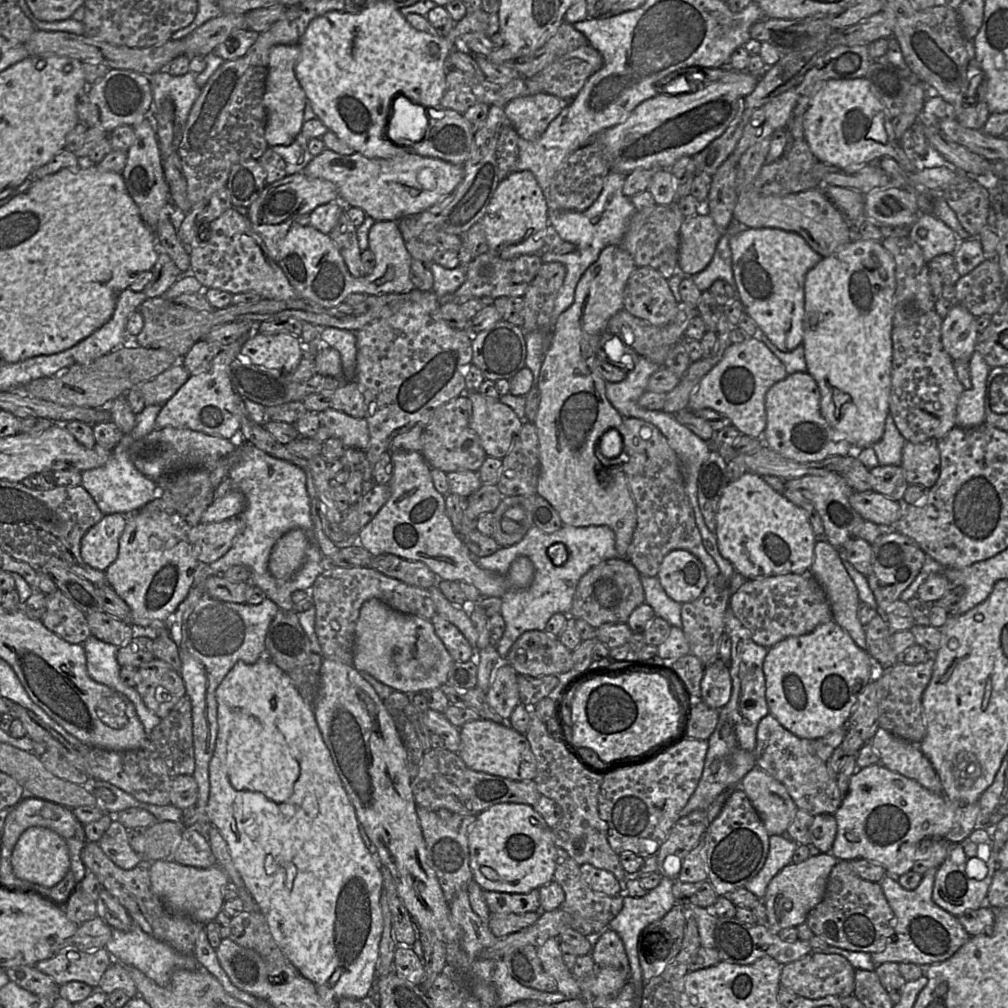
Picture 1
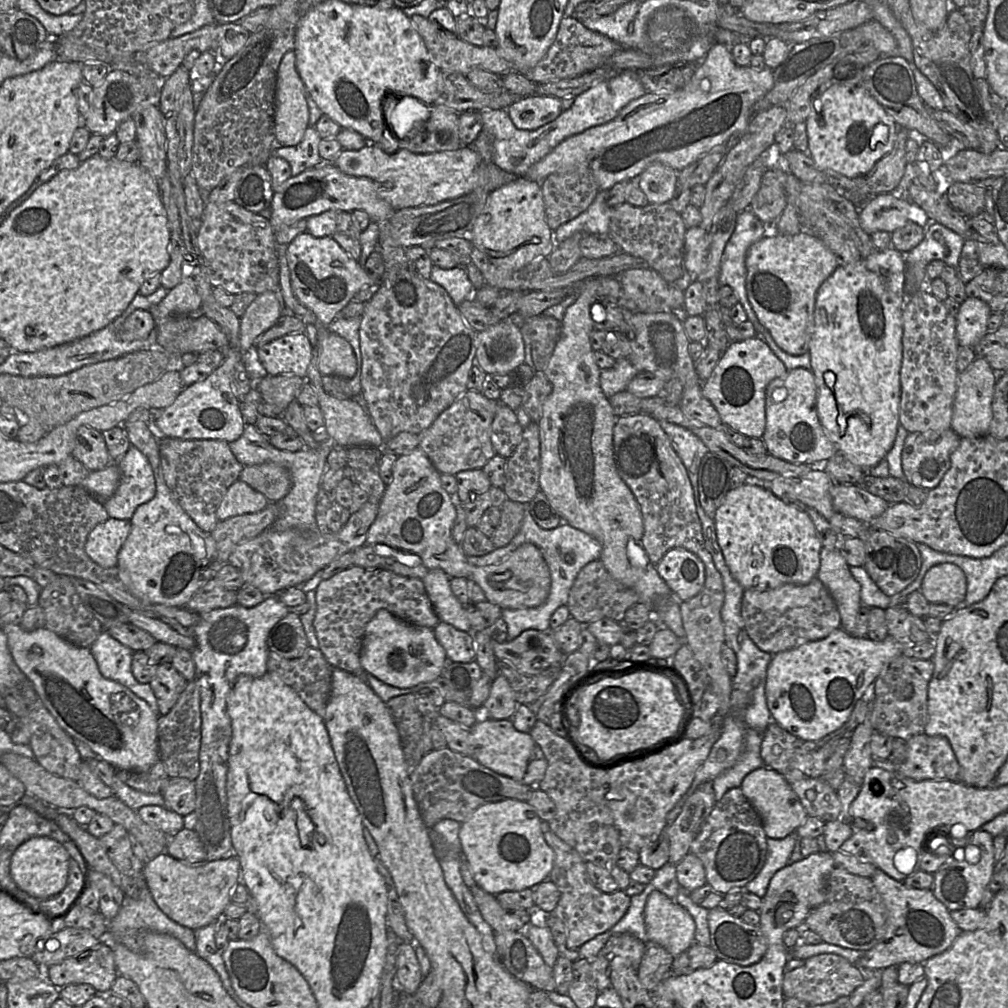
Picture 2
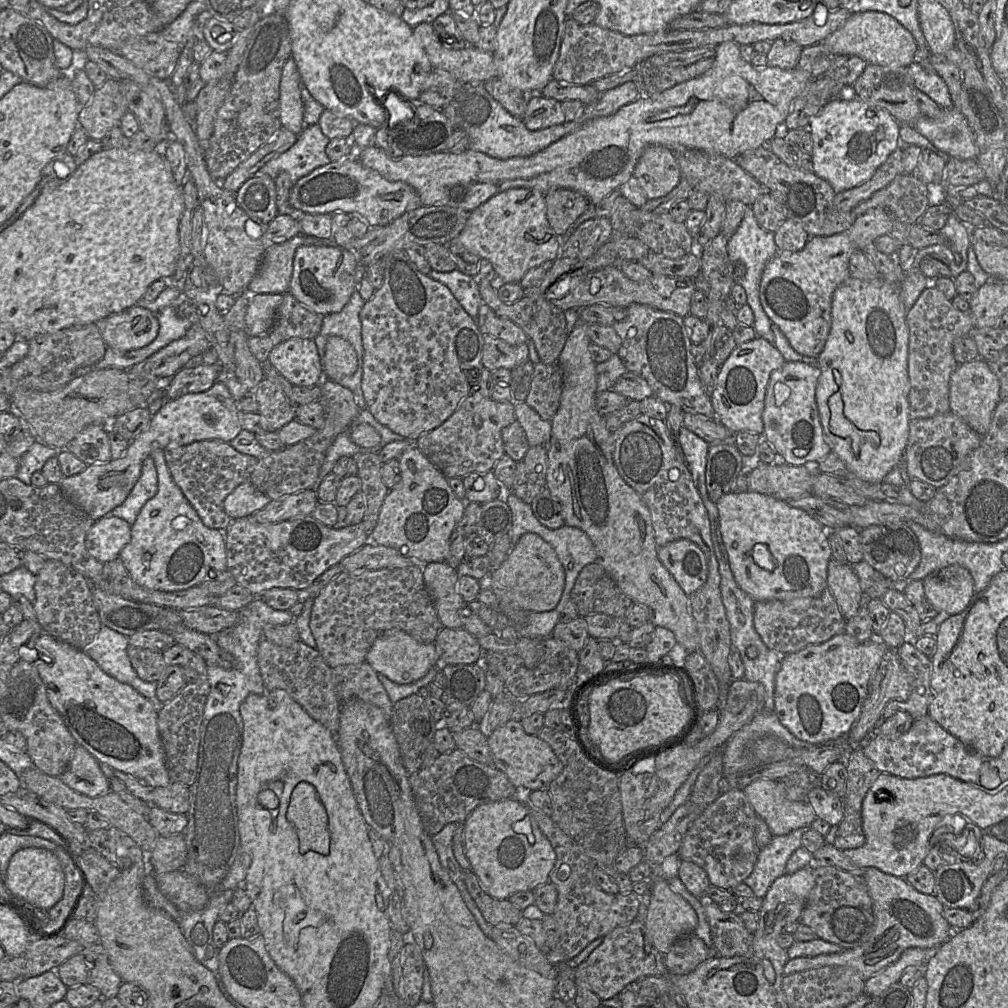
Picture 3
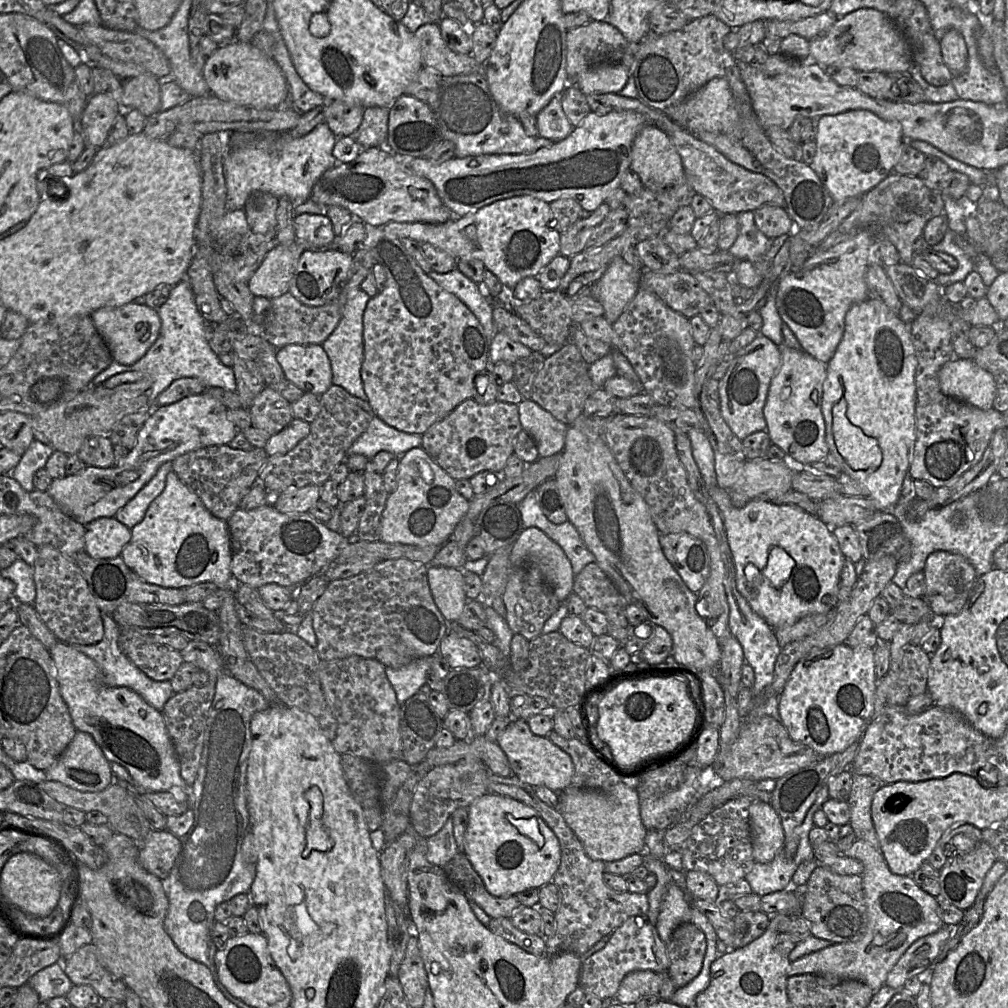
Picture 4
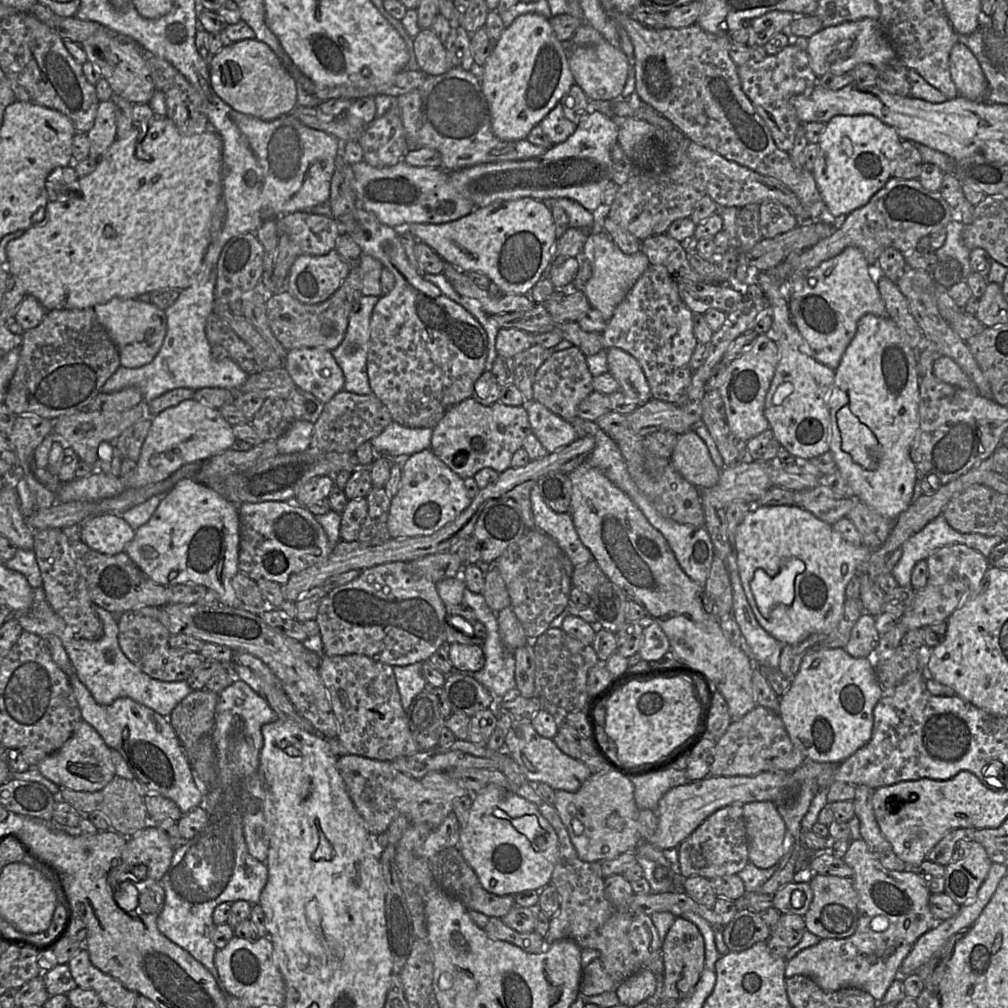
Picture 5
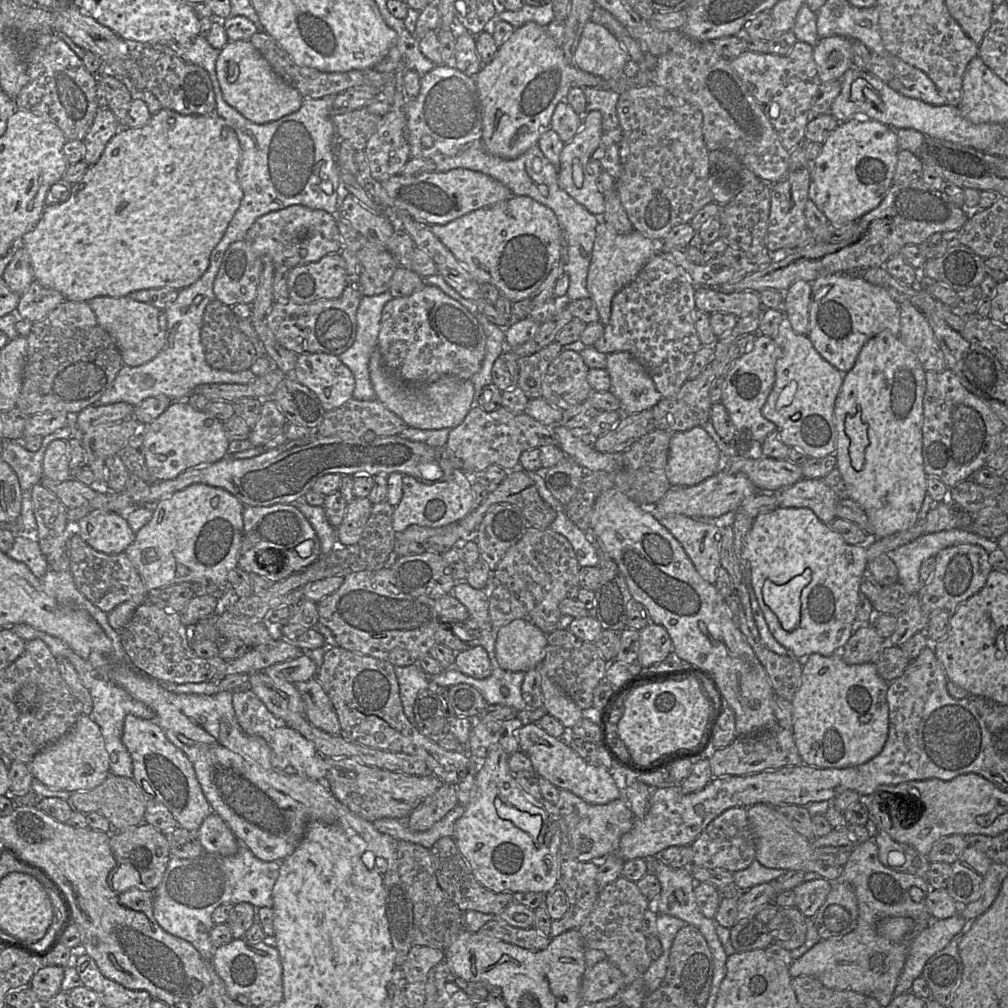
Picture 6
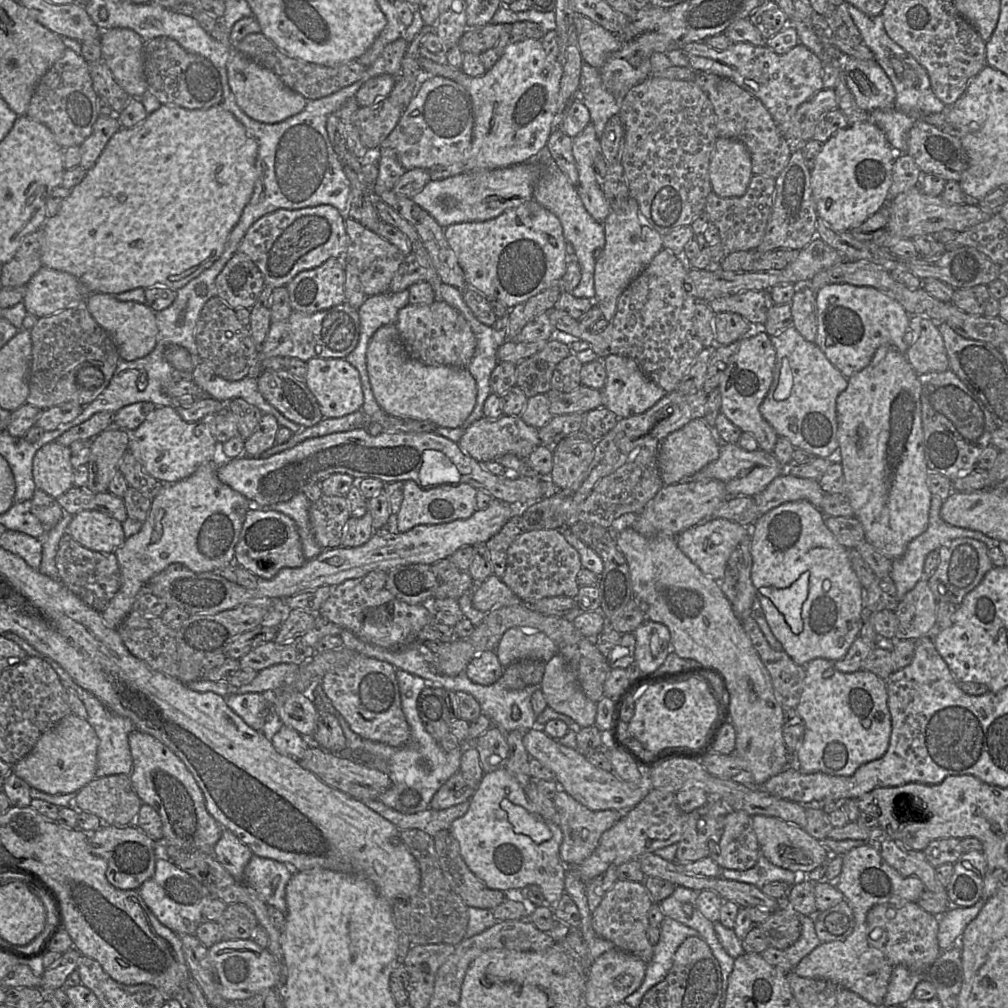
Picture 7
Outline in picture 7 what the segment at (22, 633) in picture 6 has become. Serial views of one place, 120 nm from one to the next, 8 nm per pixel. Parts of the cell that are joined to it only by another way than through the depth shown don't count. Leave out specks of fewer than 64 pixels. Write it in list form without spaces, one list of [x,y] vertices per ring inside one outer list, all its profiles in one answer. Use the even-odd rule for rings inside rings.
[[[7,632],[4,634],[4,636],[19,645],[28,656],[35,656],[44,659],[55,670],[63,686],[70,686],[77,692],[79,698],[87,710],[88,717],[86,720],[93,727],[99,739],[95,777],[101,778],[115,774],[130,775],[133,761],[128,737],[129,734],[135,729],[132,721],[109,710],[96,696],[79,686],[55,660],[37,651],[32,645],[30,645],[23,638],[19,637],[17,634],[13,632]]]

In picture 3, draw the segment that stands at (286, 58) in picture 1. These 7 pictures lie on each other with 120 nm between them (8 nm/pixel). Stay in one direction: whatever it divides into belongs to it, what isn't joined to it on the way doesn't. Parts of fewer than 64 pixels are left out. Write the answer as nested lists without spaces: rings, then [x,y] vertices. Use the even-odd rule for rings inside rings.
[[[290,57],[283,66],[280,80],[280,122],[287,130],[300,134],[304,129],[302,80],[297,65]]]

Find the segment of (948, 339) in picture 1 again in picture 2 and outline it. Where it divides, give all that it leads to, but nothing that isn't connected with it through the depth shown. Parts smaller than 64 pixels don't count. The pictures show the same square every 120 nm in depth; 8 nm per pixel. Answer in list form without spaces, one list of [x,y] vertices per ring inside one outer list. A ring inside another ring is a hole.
[[[976,297],[961,303],[956,316],[956,338],[959,346],[974,346],[988,333],[987,323],[992,311],[989,305]]]

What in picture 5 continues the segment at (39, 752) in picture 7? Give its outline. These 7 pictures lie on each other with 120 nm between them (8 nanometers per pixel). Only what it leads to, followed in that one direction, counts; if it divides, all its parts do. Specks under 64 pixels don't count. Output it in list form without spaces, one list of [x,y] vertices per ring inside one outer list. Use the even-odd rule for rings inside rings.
[[[81,720],[72,736],[63,746],[41,760],[36,768],[45,778],[61,789],[95,792],[104,788],[116,776],[110,751],[111,749],[99,733],[89,723]]]

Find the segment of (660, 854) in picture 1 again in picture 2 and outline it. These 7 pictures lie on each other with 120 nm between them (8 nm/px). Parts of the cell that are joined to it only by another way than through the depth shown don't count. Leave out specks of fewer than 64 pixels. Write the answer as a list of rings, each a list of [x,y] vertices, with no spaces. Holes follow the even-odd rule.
[[[713,781],[700,784],[686,800],[681,813],[666,826],[669,863],[678,864],[688,853],[716,804]]]

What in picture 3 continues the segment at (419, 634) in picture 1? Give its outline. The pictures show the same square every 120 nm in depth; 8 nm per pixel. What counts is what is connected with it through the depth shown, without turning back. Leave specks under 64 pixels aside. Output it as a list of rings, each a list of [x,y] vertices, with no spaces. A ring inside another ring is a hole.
[[[392,628],[382,632],[373,642],[365,661],[379,674],[398,684],[410,684],[424,677],[433,666],[441,666],[435,643],[421,642],[405,631]]]

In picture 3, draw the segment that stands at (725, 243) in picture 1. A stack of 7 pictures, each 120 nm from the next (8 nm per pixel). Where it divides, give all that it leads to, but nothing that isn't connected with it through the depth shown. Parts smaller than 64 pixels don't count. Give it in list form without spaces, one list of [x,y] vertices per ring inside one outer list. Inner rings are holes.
[[[748,207],[739,227],[729,238],[727,253],[733,264],[742,262],[746,267],[745,275],[742,278],[737,278],[736,283],[740,284],[746,291],[747,305],[751,307],[754,313],[753,327],[756,331],[757,337],[763,337],[772,345],[775,343],[775,336],[771,329],[773,322],[765,313],[761,305],[759,298],[759,286],[764,268],[779,252],[780,251],[775,244],[774,233],[762,228],[758,224],[753,210]]]

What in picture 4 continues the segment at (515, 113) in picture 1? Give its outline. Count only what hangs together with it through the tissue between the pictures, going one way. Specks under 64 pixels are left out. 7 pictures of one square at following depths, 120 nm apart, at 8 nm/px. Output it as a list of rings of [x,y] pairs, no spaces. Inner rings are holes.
[[[561,94],[555,95],[535,118],[539,136],[553,142],[563,140],[574,128],[562,108]]]

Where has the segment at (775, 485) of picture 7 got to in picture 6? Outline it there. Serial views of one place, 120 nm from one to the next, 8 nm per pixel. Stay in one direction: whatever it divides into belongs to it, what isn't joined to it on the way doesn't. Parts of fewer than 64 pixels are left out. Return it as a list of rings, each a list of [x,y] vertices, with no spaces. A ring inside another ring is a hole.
[[[802,478],[788,487],[773,492],[779,507],[809,508],[825,524],[831,524],[836,517],[836,494],[823,479]]]

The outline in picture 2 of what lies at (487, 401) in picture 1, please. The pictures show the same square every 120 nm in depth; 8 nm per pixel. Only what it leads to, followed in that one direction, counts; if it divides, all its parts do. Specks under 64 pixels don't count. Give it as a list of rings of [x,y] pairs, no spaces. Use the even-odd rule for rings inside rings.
[[[499,402],[491,426],[491,442],[496,454],[508,459],[521,442],[522,433],[516,412]]]

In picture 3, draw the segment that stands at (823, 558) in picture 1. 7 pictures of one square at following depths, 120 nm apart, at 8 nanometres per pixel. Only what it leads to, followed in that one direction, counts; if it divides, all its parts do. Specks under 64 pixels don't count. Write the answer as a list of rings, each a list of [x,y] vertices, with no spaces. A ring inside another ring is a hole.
[[[831,558],[827,568],[827,587],[834,596],[845,620],[852,618],[862,605],[865,605],[866,598],[863,595],[860,581],[851,564],[840,564]]]

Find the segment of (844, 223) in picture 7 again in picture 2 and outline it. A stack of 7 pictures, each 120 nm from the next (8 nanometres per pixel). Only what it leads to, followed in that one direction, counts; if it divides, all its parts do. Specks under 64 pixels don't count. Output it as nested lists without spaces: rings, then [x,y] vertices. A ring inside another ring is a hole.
[[[833,85],[817,97],[806,119],[808,153],[820,170],[832,170],[848,178],[867,174],[882,157],[888,154],[897,138],[898,124],[861,85]]]

